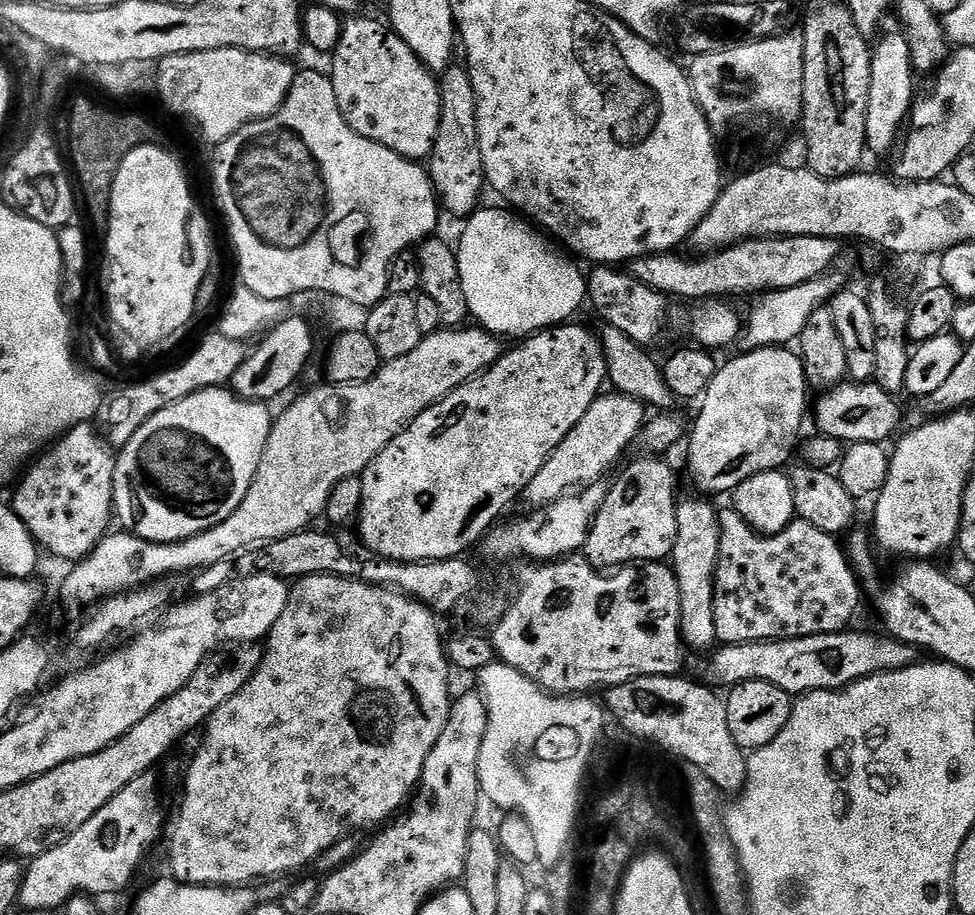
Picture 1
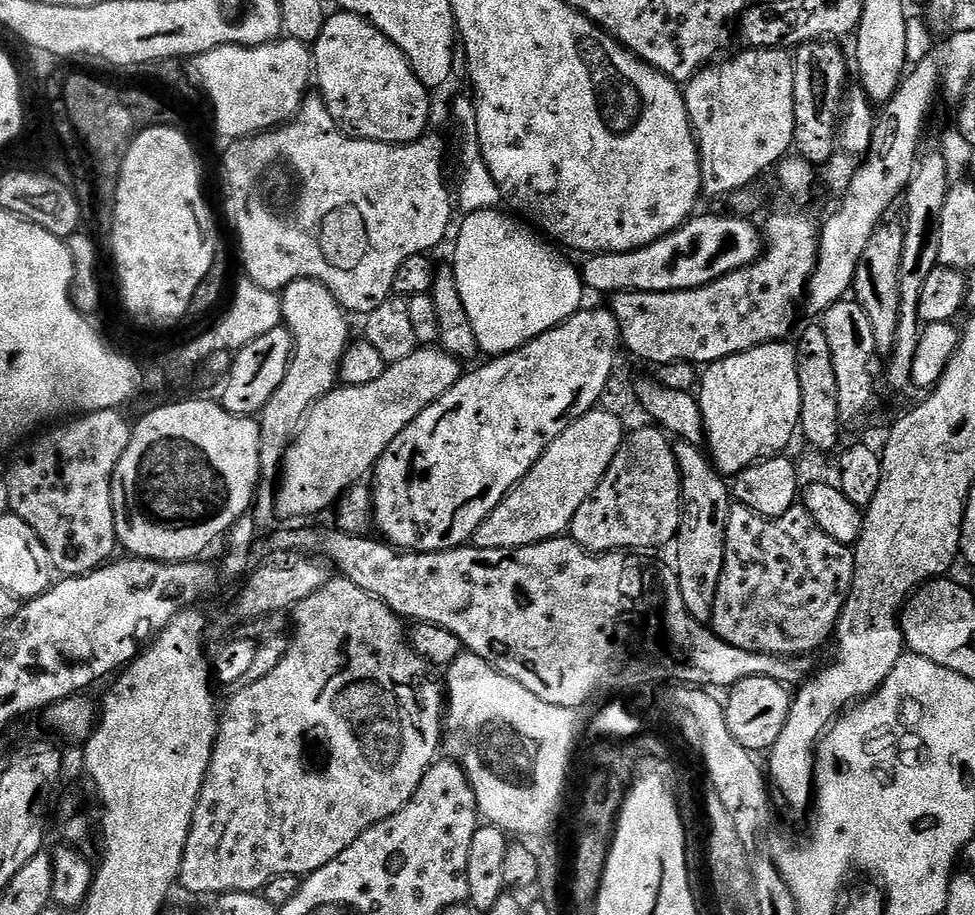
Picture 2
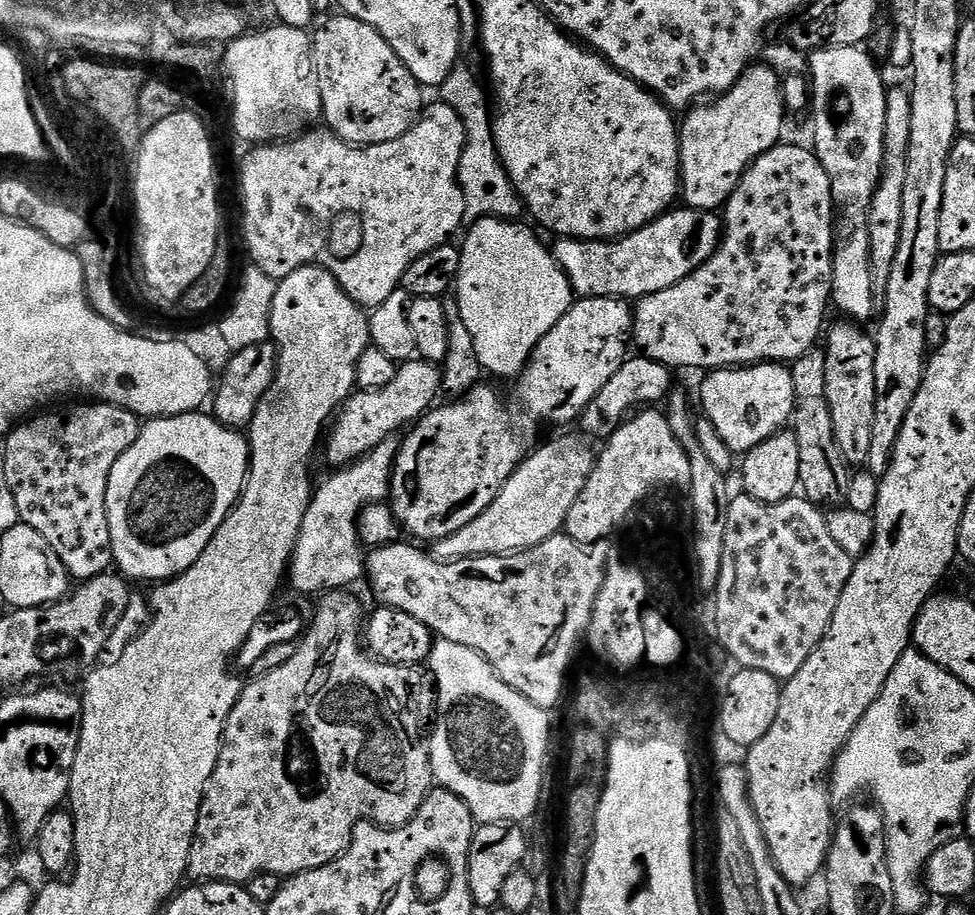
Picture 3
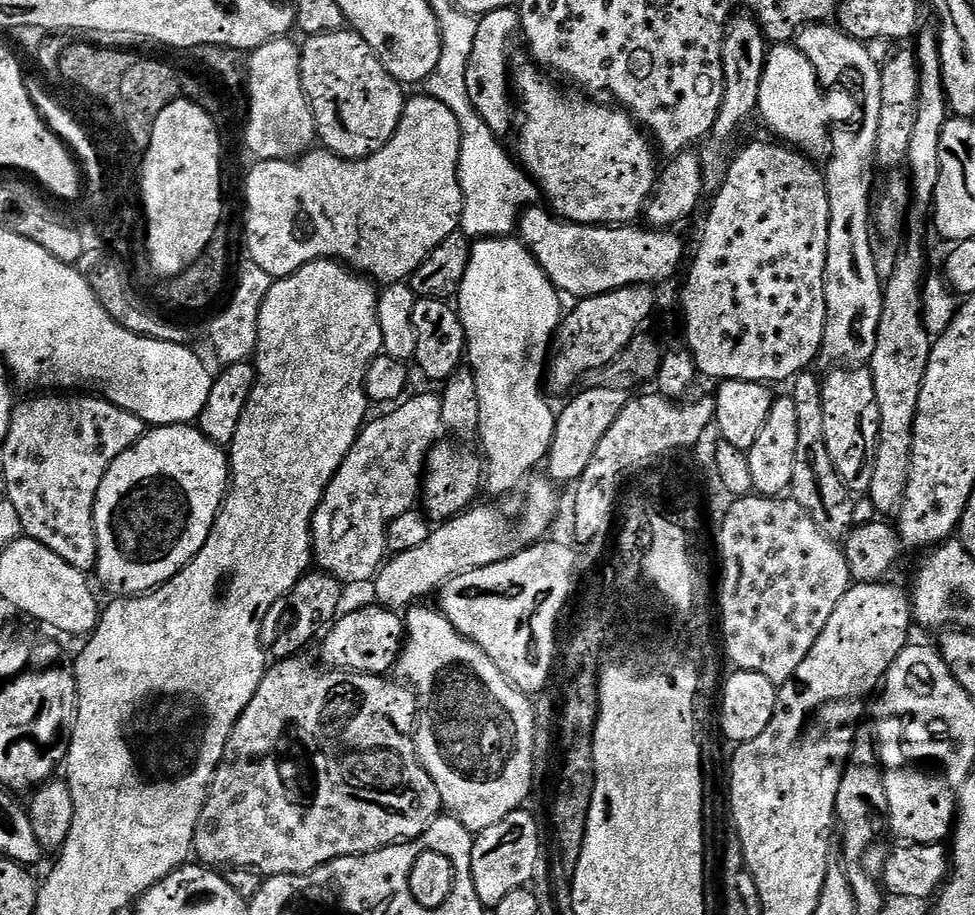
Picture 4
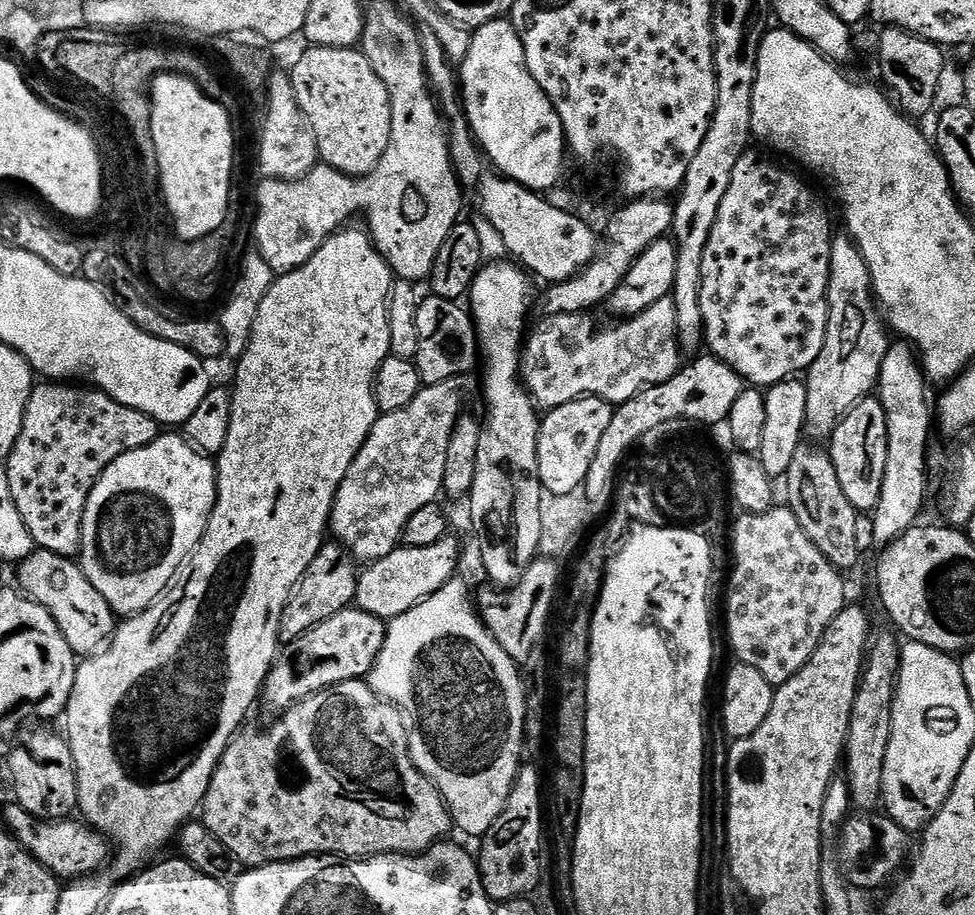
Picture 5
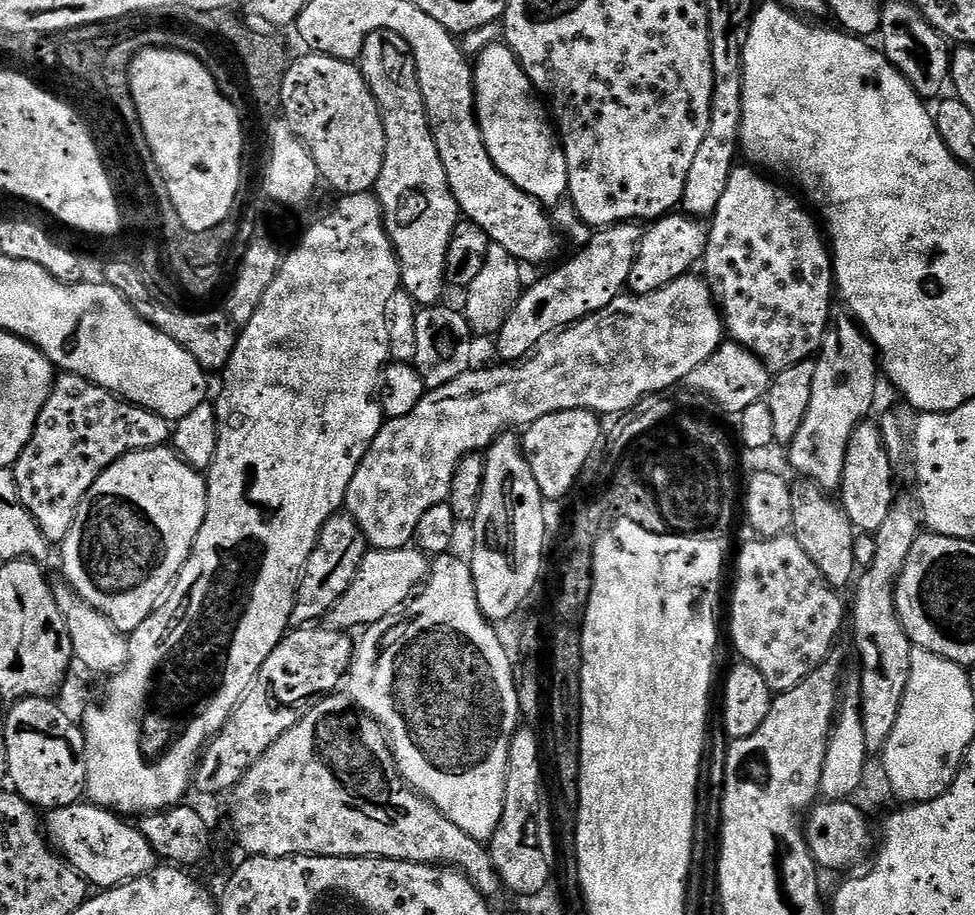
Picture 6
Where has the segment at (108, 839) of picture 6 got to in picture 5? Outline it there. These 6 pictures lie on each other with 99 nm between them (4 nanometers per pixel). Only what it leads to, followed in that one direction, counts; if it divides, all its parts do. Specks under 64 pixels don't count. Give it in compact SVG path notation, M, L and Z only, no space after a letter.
M15 802L9 804L9 808L2 816L3 823L7 824L14 834L14 838L18 842L22 842L24 849L30 854L34 854L34 858L38 862L42 862L42 866L46 866L46 870L53 872L61 881L71 882L99 873L103 869L100 867L104 863L104 867L109 863L109 841L91 824L81 822L76 818L43 820L30 814L20 804Z

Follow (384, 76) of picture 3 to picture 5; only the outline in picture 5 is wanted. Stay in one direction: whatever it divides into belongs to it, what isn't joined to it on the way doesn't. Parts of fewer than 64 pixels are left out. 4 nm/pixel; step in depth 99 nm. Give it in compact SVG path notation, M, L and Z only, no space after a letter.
M359 47L305 49L290 69L290 75L300 113L312 127L319 159L343 176L368 176L388 149L393 93L378 78Z

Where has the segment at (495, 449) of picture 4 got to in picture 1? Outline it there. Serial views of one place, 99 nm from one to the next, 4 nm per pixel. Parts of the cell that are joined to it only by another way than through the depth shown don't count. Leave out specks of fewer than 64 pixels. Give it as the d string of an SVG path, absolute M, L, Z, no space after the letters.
M477 207L467 217L460 248L458 244L455 249L469 317L501 338L527 338L571 321L575 317L572 315L586 304L588 294L588 281L585 273L580 273L581 265L523 215L500 208Z

